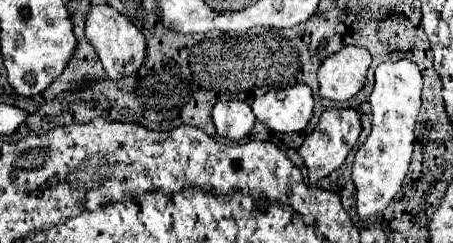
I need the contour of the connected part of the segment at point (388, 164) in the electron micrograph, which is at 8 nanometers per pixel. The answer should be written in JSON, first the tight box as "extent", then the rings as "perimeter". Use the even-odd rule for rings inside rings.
{"extent":[353,59,423,219],"perimeter":[[[401,59],[395,63],[387,61],[375,69],[375,87],[373,87],[373,93],[369,95],[369,101],[373,105],[373,129],[367,141],[359,147],[353,163],[353,183],[357,187],[355,199],[357,199],[357,213],[361,219],[383,211],[391,203],[393,195],[401,189],[401,183],[407,175],[407,167],[411,161],[411,151],[413,151],[413,139],[415,139],[413,129],[415,129],[417,113],[421,109],[421,87],[423,87],[421,73],[417,65],[409,59]]]}

